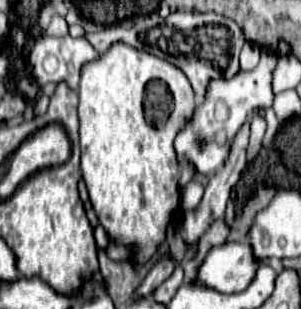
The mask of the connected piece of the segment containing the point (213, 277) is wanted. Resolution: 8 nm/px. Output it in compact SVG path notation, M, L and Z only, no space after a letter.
M227 242L223 246L213 248L207 254L203 266L199 268L199 278L197 280L201 280L205 286L215 288L219 292L241 292L255 278L255 272L257 272L259 264L261 262L251 252L251 244L247 244L247 242Z

